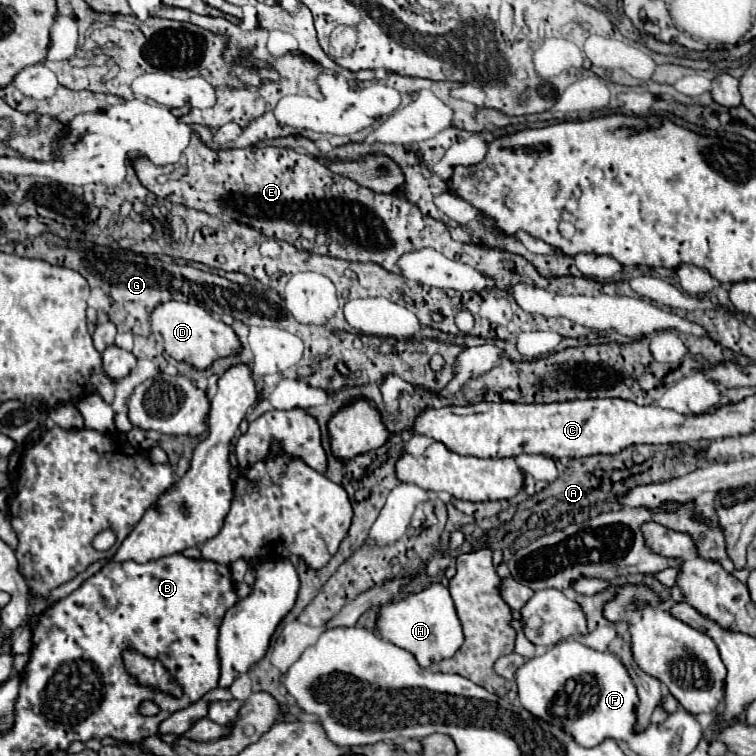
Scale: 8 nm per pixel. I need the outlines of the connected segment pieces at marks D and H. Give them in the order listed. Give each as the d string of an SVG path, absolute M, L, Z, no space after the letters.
M169 301L159 305L151 313L151 331L153 331L153 337L163 343L165 351L173 359L185 361L197 371L209 369L213 361L221 357L231 357L241 353L241 341L229 325L225 325L219 317L211 315L203 307L181 303L181 301Z
M433 583L419 593L413 593L413 595L407 595L405 599L383 605L379 613L377 629L381 637L413 653L421 667L429 667L433 661L453 657L463 643L463 629L461 629L451 593L441 583Z

